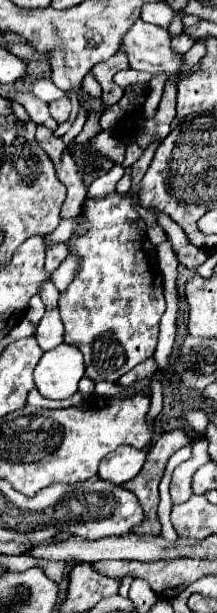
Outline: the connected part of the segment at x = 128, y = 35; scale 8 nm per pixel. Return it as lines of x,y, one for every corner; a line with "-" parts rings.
136,21
122,37
120,51
126,53
130,69
148,73
174,73
182,57
176,57
170,47
170,35
158,25

